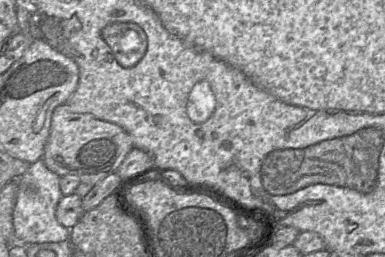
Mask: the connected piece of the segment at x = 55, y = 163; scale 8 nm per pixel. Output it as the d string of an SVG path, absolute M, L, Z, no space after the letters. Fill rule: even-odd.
M64 103L53 111L50 132L42 159L46 167L60 177L75 175L82 183L94 186L106 176L114 173L133 147L130 136L117 124L97 119L89 113L72 112Z

